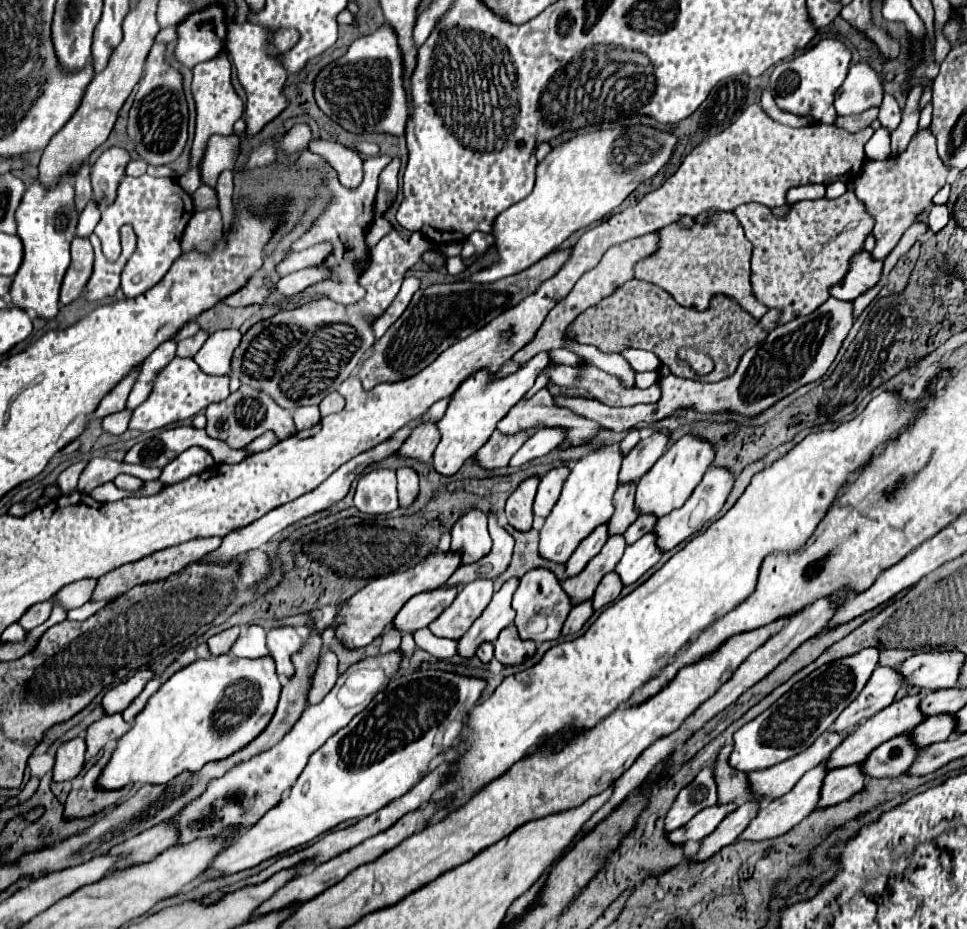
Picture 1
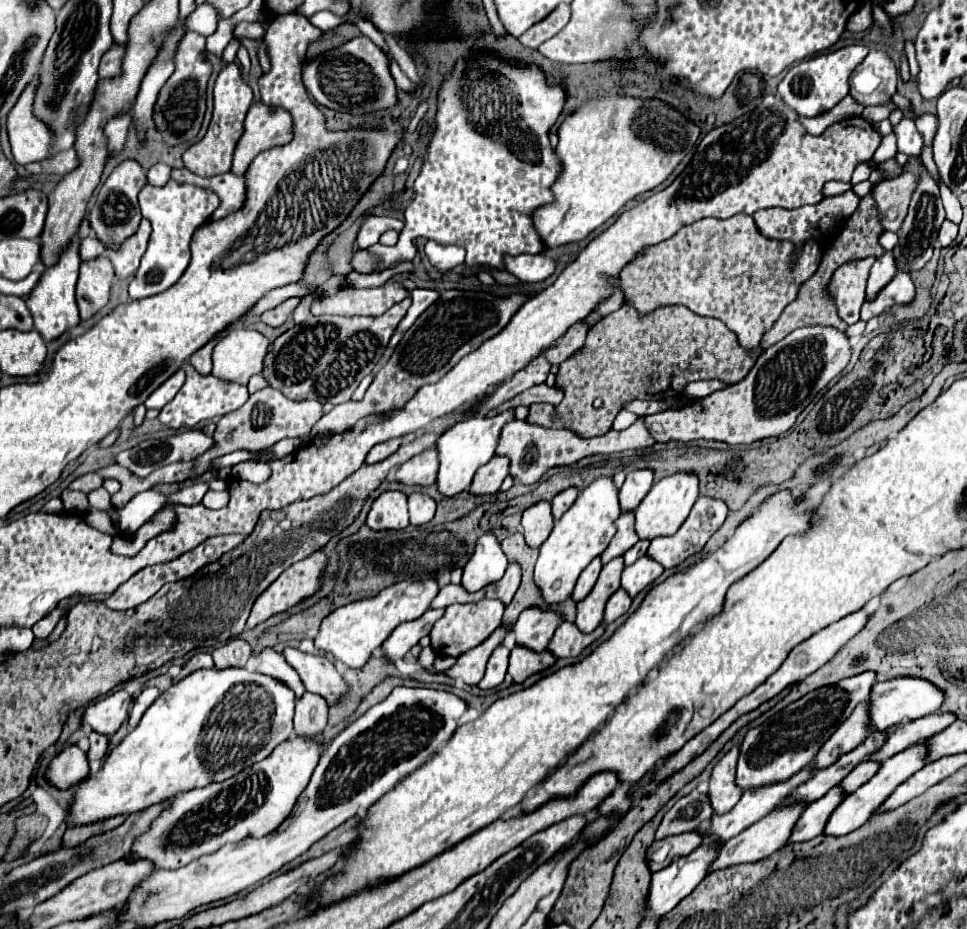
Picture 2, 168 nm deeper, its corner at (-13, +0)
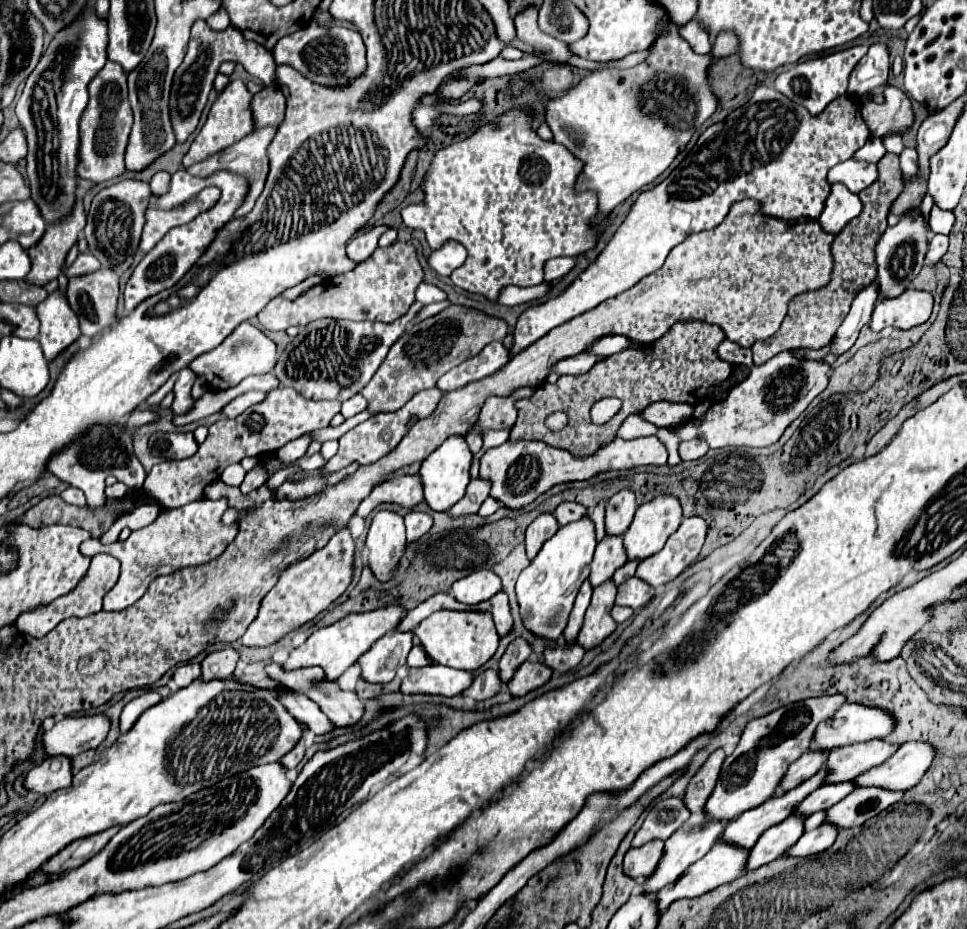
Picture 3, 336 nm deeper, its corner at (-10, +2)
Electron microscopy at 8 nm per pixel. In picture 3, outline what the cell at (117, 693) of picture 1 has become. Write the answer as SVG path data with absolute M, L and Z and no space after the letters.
M104 713L64 717L50 731L44 733L42 741L48 755L76 757L82 751L96 749L110 731L110 719Z

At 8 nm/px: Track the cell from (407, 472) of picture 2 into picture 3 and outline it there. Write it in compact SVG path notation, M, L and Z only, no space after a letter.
M396 475L390 481L384 481L372 489L372 493L362 501L356 515L366 517L372 509L376 509L380 503L400 503L408 509L418 505L422 501L422 481L420 475Z

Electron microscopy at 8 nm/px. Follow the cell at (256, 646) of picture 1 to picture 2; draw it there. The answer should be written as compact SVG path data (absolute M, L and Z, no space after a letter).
M263 649L263 653L259 655L261 657L261 663L257 667L257 673L263 673L263 675L269 675L277 681L281 681L283 685L287 685L297 699L303 697L305 693L305 685L303 681L297 677L295 669L289 669L287 661L283 659L281 653L275 653L273 649Z

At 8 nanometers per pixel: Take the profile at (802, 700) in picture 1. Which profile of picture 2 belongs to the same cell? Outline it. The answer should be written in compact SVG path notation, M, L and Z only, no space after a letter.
M861 673L849 677L831 687L821 687L813 693L807 693L799 701L787 705L783 711L775 713L763 725L749 729L737 761L735 783L741 791L753 791L773 783L787 781L799 773L809 761L813 761L817 749L835 733L835 729L849 717L849 713L869 697L869 689L875 683L875 673Z

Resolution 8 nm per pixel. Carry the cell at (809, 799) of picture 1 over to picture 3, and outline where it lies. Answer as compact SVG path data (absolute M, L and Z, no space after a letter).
M716 843L700 861L696 861L694 865L690 865L686 869L686 875L682 875L676 885L670 883L666 887L662 887L662 891L658 891L658 909L660 913L666 911L666 907L676 901L676 899L692 899L692 897L700 897L708 891L712 891L714 887L718 885L724 885L724 883L730 883L732 879L740 877L742 873L746 871L746 847L732 847L732 843Z

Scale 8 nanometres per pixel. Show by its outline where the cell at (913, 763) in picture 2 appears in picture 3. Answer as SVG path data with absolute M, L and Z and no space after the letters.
M824 821L824 823L820 823L816 829L806 831L806 833L798 839L798 843L796 843L794 847L790 847L786 853L788 853L788 855L798 855L798 857L820 853L820 851L828 849L828 847L834 843L834 839L838 837L838 831L840 831L840 829L836 829L832 823L826 823L826 821Z

